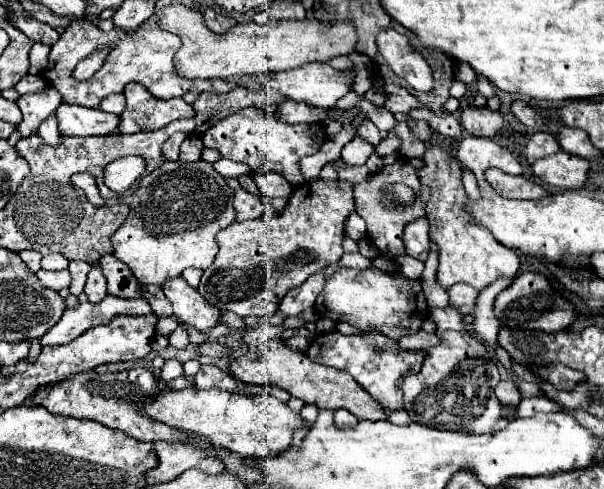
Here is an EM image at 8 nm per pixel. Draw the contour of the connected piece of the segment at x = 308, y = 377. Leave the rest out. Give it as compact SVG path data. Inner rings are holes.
M315 309L303 311L299 317L291 317L285 319L281 325L275 326L269 320L260 323L259 327L248 329L245 326L243 317L233 315L229 311L225 311L221 315L221 323L225 323L231 329L244 331L244 342L249 347L249 353L245 357L233 359L229 363L229 373L243 381L243 383L257 383L257 385L277 385L281 389L285 389L291 397L301 399L303 403L311 403L317 405L319 409L347 409L351 411L357 419L369 419L369 421L385 421L385 409L345 371L337 371L333 367L325 367L325 365L317 365L313 363L305 353L297 353L293 349L289 349L283 339L281 333L287 327L303 327L305 321L317 321L319 315Z

